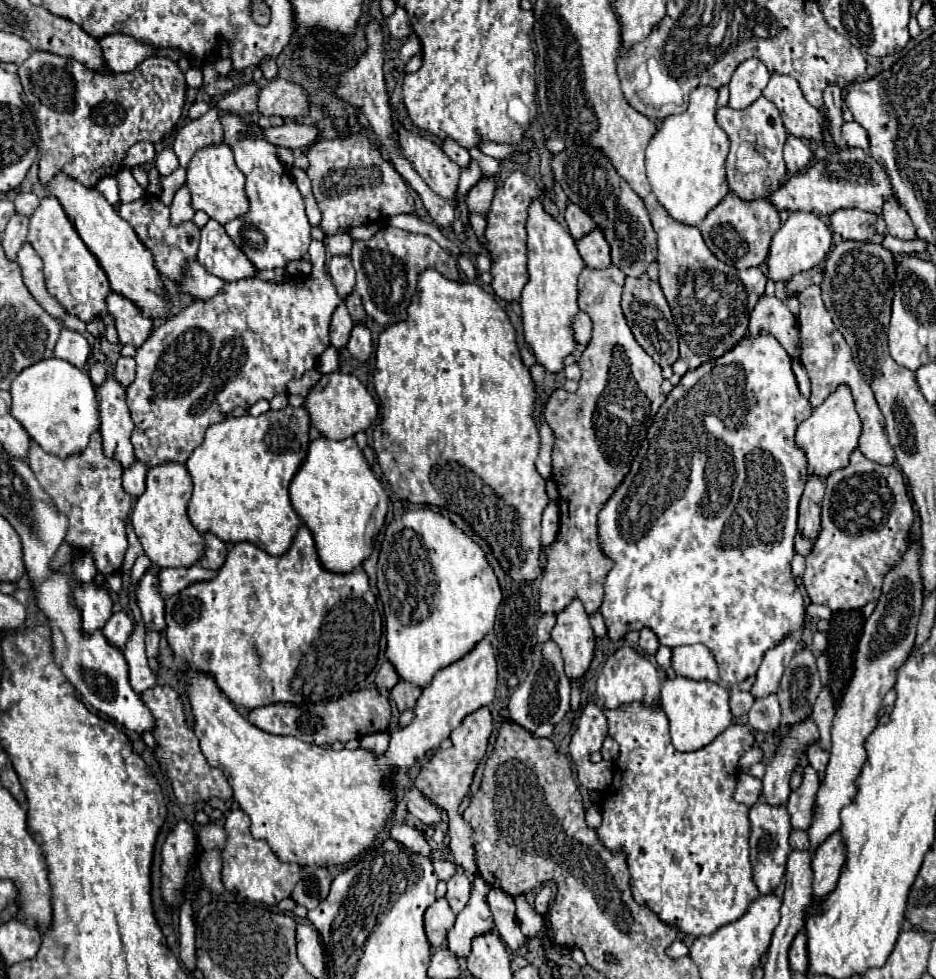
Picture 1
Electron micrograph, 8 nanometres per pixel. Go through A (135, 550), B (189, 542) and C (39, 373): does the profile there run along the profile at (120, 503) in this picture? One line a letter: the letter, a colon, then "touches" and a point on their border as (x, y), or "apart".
A: touches (127, 543)
B: touches (131, 508)
C: touches (66, 455)

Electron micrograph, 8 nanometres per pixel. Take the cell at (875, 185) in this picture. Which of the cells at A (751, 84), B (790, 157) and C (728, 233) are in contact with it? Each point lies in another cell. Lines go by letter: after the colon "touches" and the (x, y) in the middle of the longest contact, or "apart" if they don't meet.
A: apart
B: touches (800, 171)
C: touches (773, 204)

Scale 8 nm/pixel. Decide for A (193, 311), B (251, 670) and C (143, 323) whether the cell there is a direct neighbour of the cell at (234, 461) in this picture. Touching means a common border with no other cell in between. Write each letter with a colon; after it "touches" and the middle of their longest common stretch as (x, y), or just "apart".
A: touches (203, 438)
B: touches (266, 551)
C: apart

